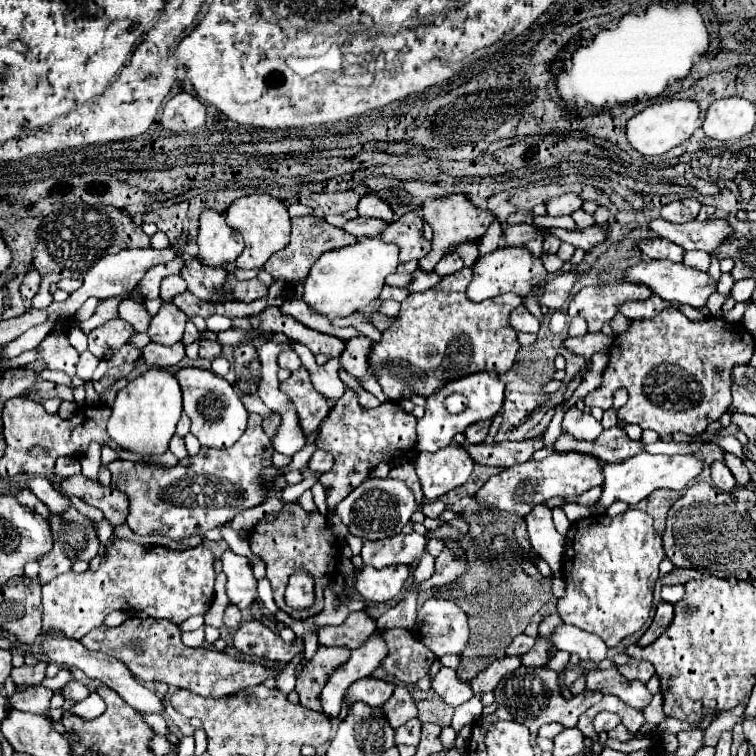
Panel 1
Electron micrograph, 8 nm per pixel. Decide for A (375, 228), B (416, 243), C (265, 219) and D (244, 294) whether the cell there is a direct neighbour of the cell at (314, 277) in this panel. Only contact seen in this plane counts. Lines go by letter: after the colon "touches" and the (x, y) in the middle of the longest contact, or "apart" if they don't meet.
A: touches (370, 236)
B: touches (393, 244)
C: apart
D: apart

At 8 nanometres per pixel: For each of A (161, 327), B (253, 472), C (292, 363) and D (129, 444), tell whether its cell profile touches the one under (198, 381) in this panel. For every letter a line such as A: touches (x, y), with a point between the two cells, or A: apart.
A: apart
B: touches (233, 443)
C: apart
D: touches (180, 389)

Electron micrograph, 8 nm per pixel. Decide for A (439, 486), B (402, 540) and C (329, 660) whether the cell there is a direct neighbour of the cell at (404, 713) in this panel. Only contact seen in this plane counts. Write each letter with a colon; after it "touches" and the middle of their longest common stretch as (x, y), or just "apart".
A: apart
B: apart
C: apart

